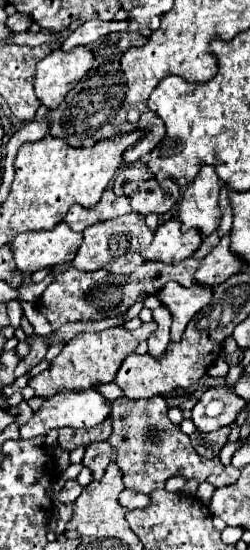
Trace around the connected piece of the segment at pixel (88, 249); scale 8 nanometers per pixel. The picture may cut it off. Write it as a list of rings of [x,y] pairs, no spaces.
[[[134,212],[126,214],[126,216],[120,216],[120,218],[114,218],[114,220],[108,220],[108,222],[94,224],[94,226],[84,230],[84,240],[80,244],[80,250],[78,250],[76,258],[70,264],[55,266],[50,275],[57,276],[70,267],[86,270],[86,272],[94,272],[94,270],[102,268],[102,270],[112,272],[112,274],[130,274],[130,272],[134,272],[136,266],[140,266],[144,262],[140,252],[150,246],[152,238],[154,238],[154,232]]]

